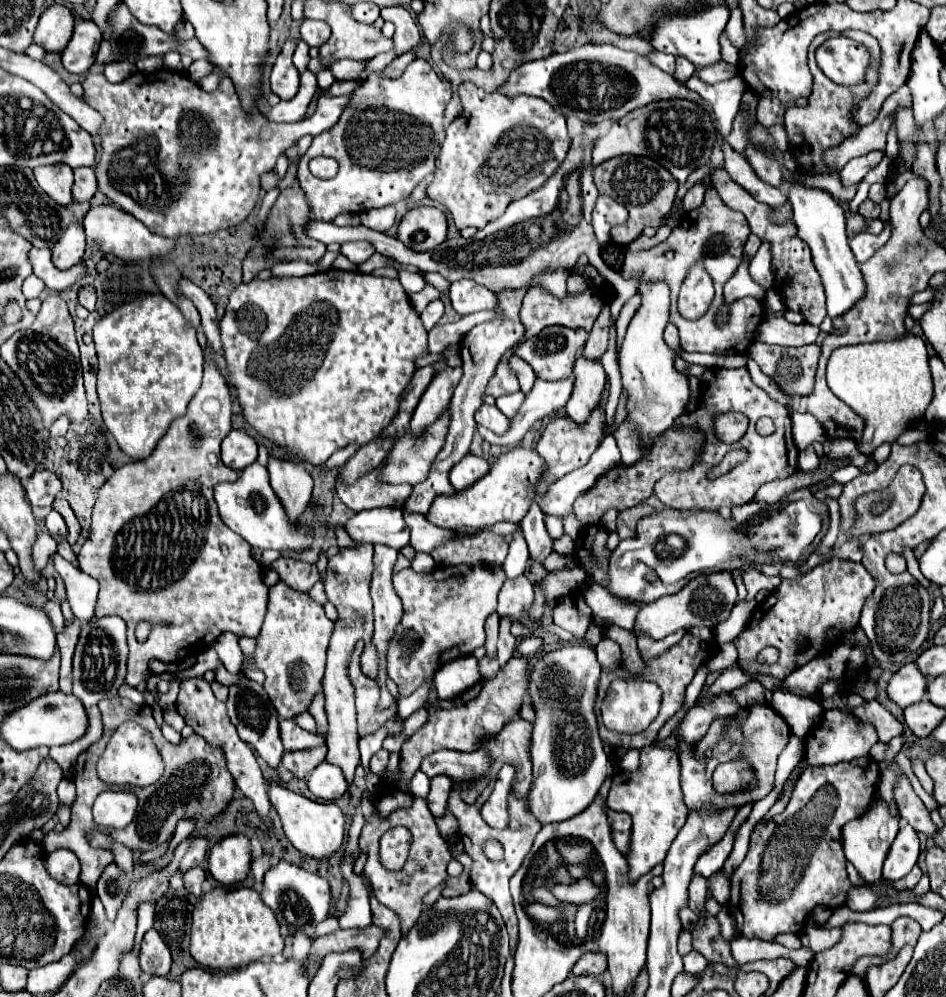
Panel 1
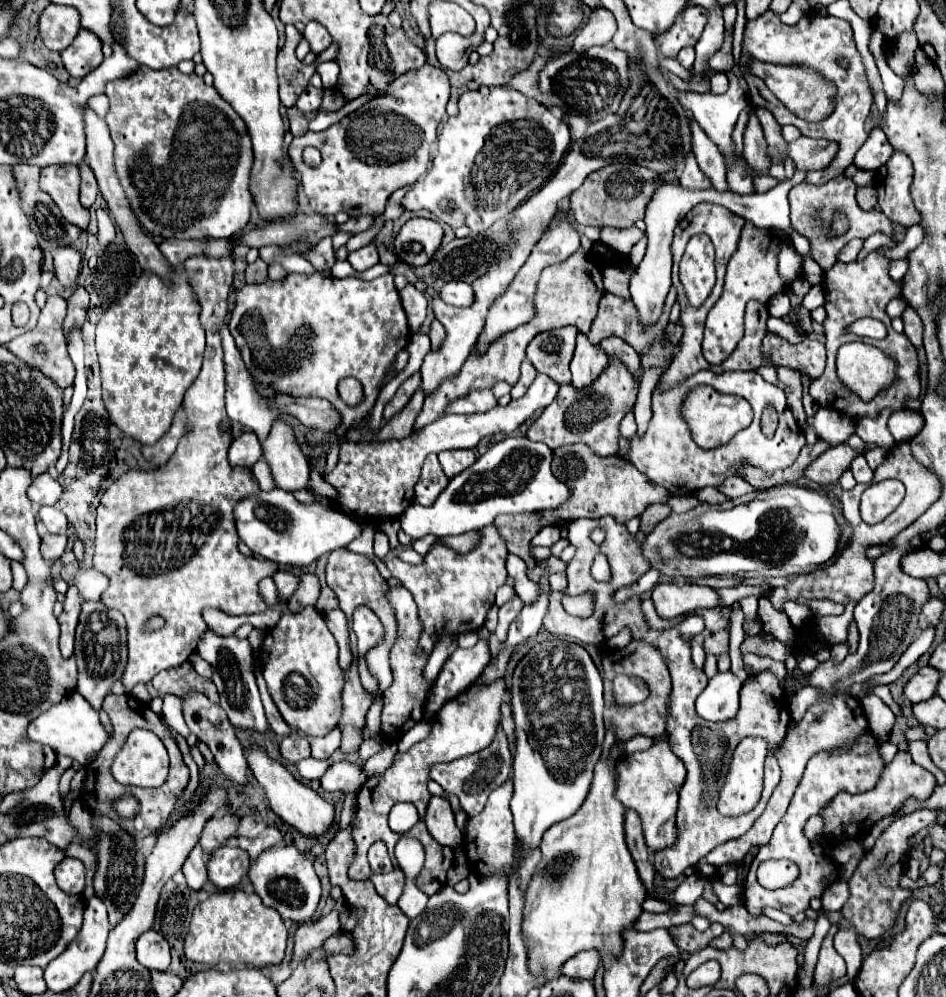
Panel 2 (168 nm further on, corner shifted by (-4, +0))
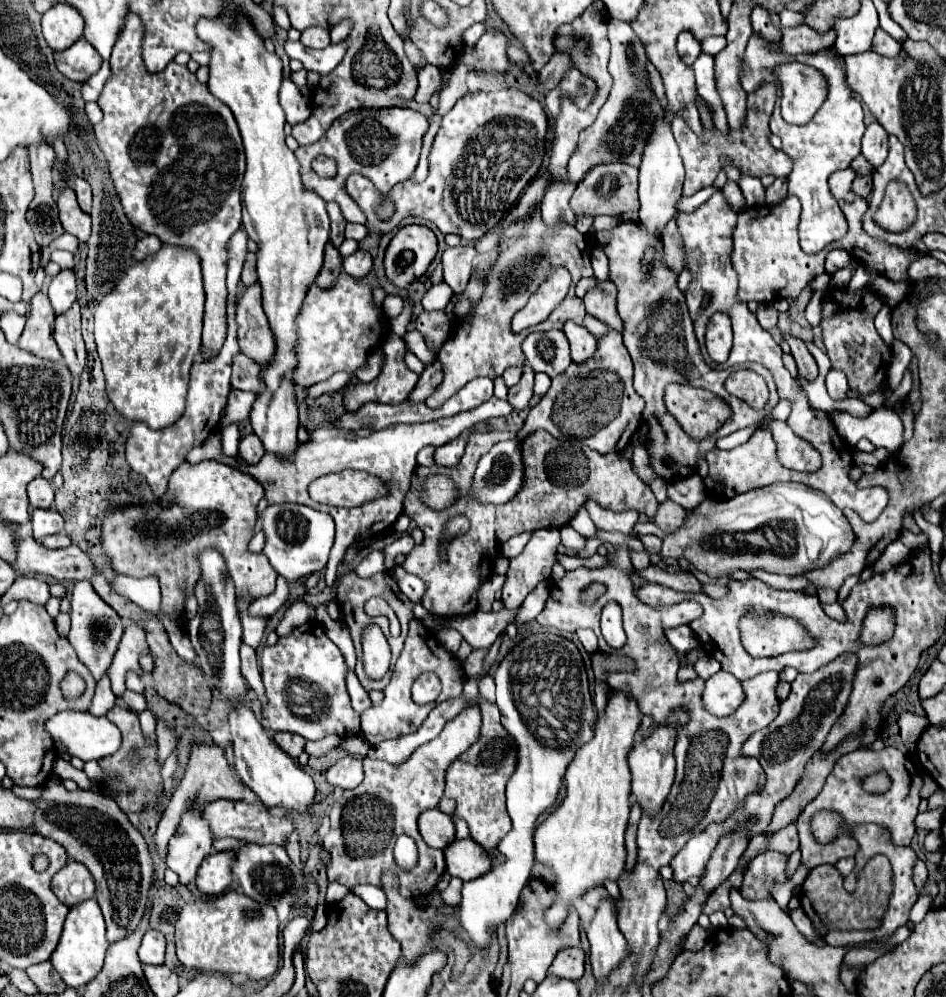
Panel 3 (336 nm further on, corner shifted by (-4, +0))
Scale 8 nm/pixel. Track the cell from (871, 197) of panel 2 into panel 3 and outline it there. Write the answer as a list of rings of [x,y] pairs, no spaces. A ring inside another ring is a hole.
[[[857,175],[853,181],[853,193],[857,193],[859,197],[867,197],[871,193],[871,177]]]

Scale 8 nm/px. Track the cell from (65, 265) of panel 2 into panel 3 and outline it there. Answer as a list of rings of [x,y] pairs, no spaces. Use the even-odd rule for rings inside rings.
[[[61,271],[59,275],[55,275],[51,285],[49,285],[47,295],[49,295],[49,301],[51,301],[55,315],[61,315],[67,309],[71,309],[71,305],[75,303],[75,295],[77,295],[75,273],[73,271]]]

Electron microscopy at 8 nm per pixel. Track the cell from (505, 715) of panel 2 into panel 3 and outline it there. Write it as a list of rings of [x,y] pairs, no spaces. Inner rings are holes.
[[[485,676],[479,682],[479,693],[488,701],[495,703],[496,692],[495,682],[491,676]]]

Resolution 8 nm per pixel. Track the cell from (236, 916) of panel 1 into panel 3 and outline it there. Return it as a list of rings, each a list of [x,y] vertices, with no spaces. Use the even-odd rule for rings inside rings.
[[[227,891],[209,901],[195,901],[187,903],[179,919],[175,923],[175,945],[177,945],[177,959],[189,969],[213,971],[221,975],[247,975],[251,981],[269,979],[275,975],[279,967],[279,919],[271,905],[261,905],[249,899],[243,893]]]

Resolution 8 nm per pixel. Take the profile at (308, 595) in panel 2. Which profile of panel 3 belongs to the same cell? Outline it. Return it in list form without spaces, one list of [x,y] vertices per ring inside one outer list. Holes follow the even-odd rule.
[[[297,601],[297,603],[293,603],[293,605],[287,609],[285,617],[281,619],[281,623],[277,625],[275,631],[277,631],[279,637],[287,637],[293,629],[297,629],[299,625],[303,625],[303,623],[309,621],[309,619],[315,619],[315,609],[309,607],[309,605],[305,605],[303,601]]]

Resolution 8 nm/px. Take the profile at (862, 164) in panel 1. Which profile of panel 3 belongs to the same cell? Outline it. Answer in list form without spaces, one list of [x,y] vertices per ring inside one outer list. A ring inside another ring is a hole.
[[[875,121],[867,127],[865,135],[863,135],[863,147],[861,147],[861,153],[875,165],[883,165],[885,157],[887,157],[887,149],[889,149],[889,143],[887,143],[887,131]]]

